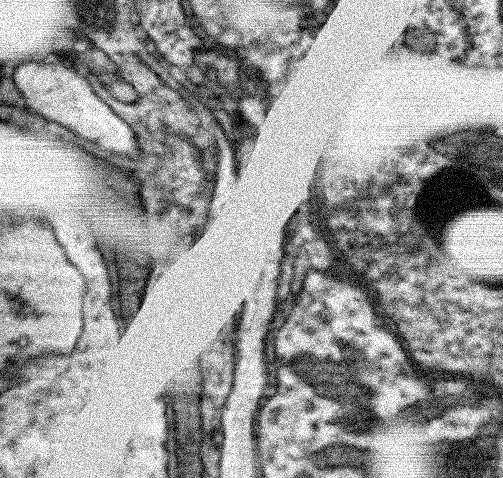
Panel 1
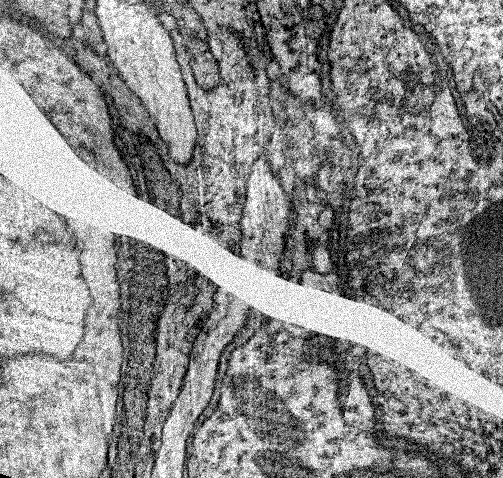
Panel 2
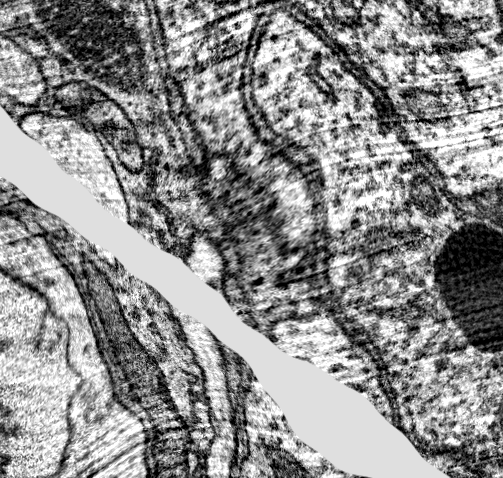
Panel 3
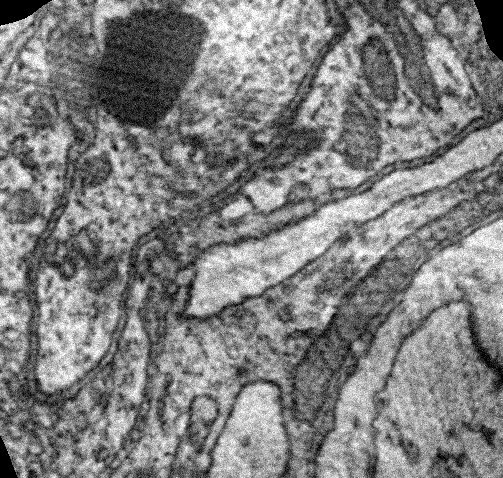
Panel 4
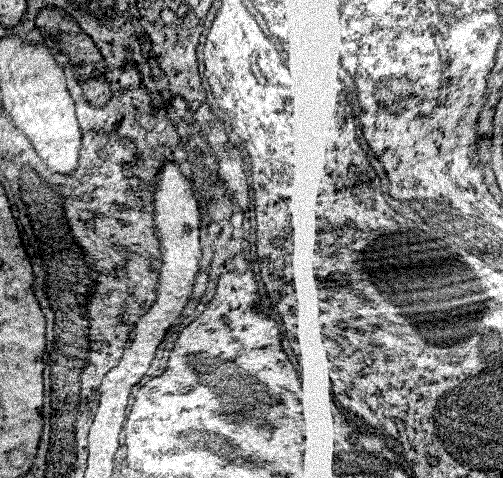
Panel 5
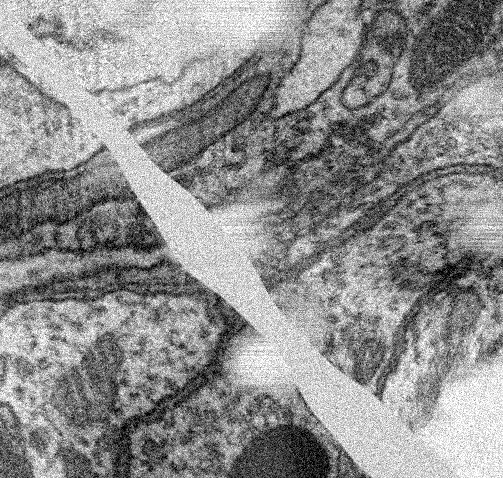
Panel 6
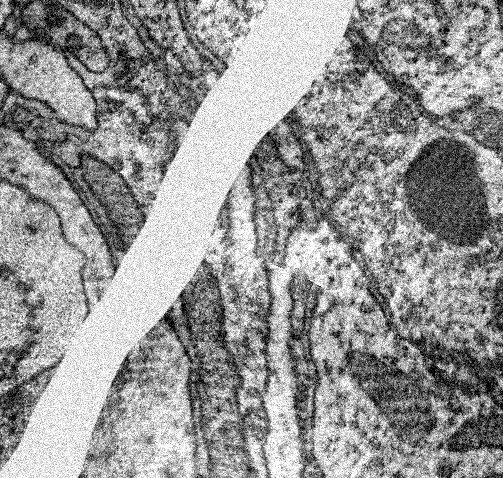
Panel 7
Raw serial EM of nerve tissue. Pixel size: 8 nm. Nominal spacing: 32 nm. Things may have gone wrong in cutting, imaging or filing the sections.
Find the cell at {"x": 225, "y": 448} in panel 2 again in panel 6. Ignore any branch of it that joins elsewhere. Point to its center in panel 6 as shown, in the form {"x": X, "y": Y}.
{"x": 75, "y": 364}

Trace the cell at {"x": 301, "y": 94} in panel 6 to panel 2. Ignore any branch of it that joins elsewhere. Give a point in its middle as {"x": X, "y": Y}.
{"x": 141, "y": 51}

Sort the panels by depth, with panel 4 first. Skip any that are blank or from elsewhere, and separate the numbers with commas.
4, 2, 1, 5, 3, 7, 6

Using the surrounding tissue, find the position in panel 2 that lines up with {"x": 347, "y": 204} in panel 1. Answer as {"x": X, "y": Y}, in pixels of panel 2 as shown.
{"x": 373, "y": 236}

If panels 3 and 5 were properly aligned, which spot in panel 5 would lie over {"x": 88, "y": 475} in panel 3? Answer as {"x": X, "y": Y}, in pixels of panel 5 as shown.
{"x": 1, "y": 349}

